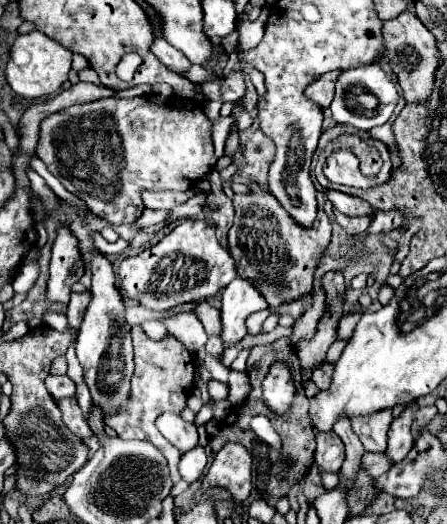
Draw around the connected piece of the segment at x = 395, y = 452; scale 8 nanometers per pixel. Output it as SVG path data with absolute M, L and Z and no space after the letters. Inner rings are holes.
M411 401L409 405L405 405L405 411L391 423L389 429L389 447L387 447L387 455L391 461L399 463L407 457L407 453L413 447L413 435L411 435L411 423L415 413L419 411L417 401Z

